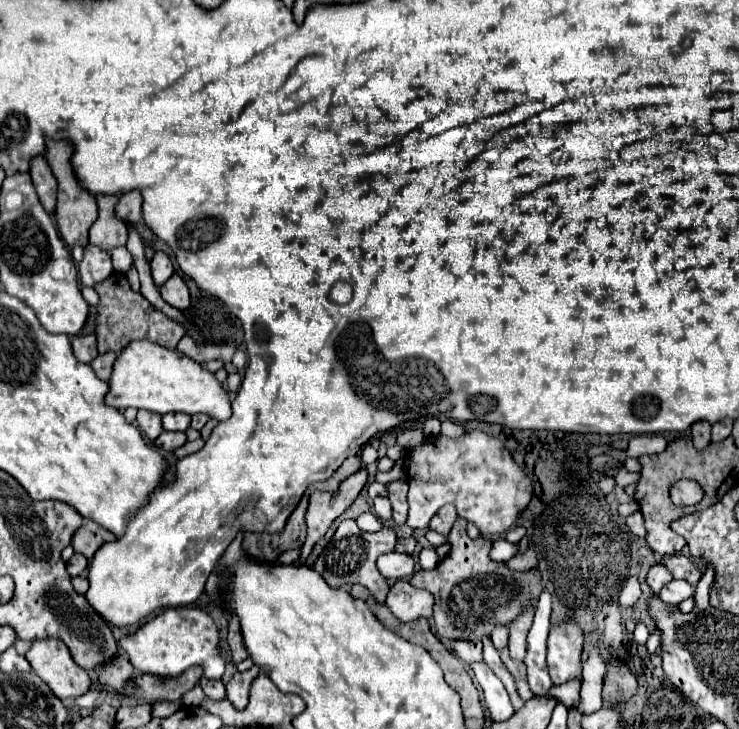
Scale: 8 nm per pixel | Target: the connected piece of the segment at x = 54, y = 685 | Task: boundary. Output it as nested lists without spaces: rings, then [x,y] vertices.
[[[60,639],[34,641],[26,659],[32,665],[32,671],[42,677],[60,701],[80,697],[92,687],[88,671],[76,665],[68,647]]]

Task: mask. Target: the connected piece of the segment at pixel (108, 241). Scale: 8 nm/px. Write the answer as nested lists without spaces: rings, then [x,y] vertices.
[[[98,195],[98,209],[100,215],[94,221],[90,229],[90,245],[96,245],[104,251],[112,251],[120,245],[126,245],[128,241],[128,227],[124,221],[114,217],[114,205],[118,197],[108,197],[108,195]]]

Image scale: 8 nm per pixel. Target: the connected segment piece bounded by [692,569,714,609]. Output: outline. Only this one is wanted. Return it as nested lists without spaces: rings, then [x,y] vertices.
[[[706,569],[702,579],[698,581],[698,585],[694,589],[694,595],[692,595],[692,599],[696,603],[696,609],[706,609],[708,607],[708,591],[710,591],[710,585],[712,585],[712,577],[714,577],[714,571]]]

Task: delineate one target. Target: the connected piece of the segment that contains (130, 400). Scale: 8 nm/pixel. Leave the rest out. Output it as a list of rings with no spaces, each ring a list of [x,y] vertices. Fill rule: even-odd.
[[[132,341],[124,353],[118,353],[112,377],[108,381],[110,389],[106,395],[106,405],[114,409],[146,409],[150,413],[210,413],[217,421],[230,419],[230,399],[210,371],[204,371],[200,363],[182,355],[174,349],[164,349],[152,341]]]

